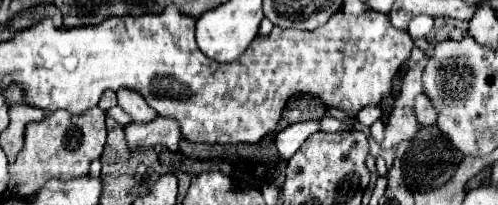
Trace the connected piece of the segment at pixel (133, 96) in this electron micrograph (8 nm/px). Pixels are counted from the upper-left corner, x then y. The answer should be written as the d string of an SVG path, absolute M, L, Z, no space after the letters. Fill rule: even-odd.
M120 88L116 94L118 94L118 106L124 112L128 112L134 118L134 122L150 122L154 120L154 116L158 116L136 90Z

